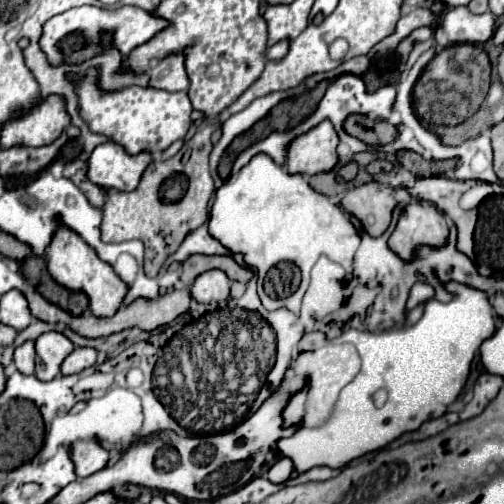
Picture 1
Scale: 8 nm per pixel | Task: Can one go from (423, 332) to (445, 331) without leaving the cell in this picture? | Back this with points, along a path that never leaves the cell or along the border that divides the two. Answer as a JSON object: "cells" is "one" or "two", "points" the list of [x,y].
{"cells":"one","points":[[434,330]]}

